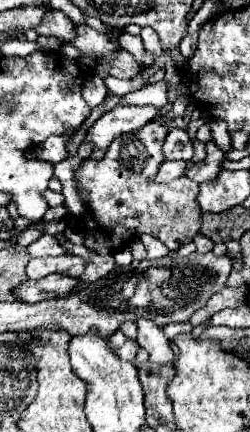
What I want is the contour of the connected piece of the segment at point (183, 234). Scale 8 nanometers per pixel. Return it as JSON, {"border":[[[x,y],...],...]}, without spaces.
{"border":[[[150,122],[150,126],[144,126],[134,134],[118,136],[100,162],[84,160],[74,170],[76,188],[86,194],[86,214],[84,218],[76,220],[76,230],[84,234],[84,246],[94,250],[98,256],[92,260],[82,260],[80,256],[56,256],[42,260],[32,258],[26,268],[28,278],[44,278],[56,272],[94,282],[112,272],[116,264],[114,254],[140,234],[158,238],[168,250],[178,250],[194,240],[202,226],[202,208],[196,200],[200,192],[198,184],[194,184],[190,178],[172,180],[168,186],[154,182],[154,176],[164,162],[162,144],[168,132],[168,126]]]}

